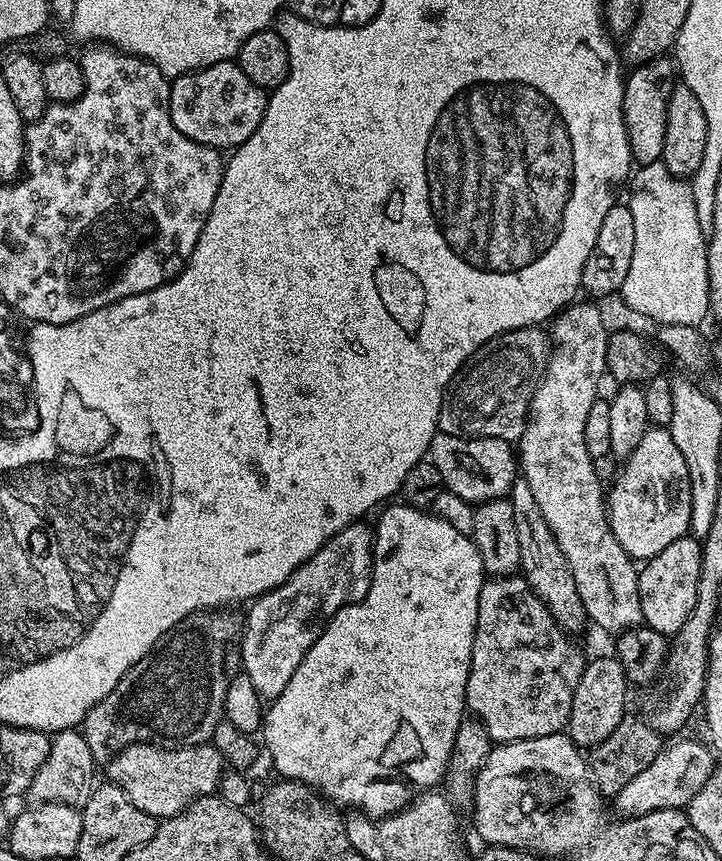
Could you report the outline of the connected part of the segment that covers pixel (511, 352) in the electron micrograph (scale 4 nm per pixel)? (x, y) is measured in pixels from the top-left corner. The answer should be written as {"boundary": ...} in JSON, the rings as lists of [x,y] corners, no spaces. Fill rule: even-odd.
{"boundary":[[[540,326],[503,332],[485,342],[460,367],[444,392],[439,431],[469,440],[498,438],[519,441],[528,425],[528,408],[548,367],[549,355],[550,336]]]}

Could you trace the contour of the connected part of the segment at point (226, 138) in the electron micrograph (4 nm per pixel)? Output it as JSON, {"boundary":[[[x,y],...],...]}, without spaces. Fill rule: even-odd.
{"boundary":[[[223,60],[175,77],[171,85],[170,118],[174,126],[178,126],[186,138],[211,148],[234,150],[247,142],[250,134],[258,130],[264,112],[268,109],[265,89],[254,86],[254,82],[242,74],[239,63],[231,60]]]}

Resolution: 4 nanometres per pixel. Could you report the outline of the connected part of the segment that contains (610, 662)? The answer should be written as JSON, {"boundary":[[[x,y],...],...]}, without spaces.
{"boundary":[[[600,656],[597,660],[589,659],[574,690],[566,734],[581,750],[591,750],[606,742],[606,738],[614,734],[618,722],[622,722],[626,715],[624,707],[628,704],[630,677],[619,660],[608,656]]]}

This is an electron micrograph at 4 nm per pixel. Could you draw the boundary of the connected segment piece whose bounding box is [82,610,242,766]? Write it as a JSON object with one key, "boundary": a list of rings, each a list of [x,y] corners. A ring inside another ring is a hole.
{"boundary":[[[201,610],[199,612],[191,612],[182,622],[177,624],[166,633],[156,647],[152,649],[148,655],[143,656],[128,673],[125,674],[118,682],[118,686],[114,686],[114,690],[110,690],[110,694],[106,694],[106,698],[102,698],[102,702],[95,704],[86,714],[82,725],[82,731],[86,738],[86,746],[90,746],[90,754],[96,759],[97,765],[107,765],[108,761],[112,760],[120,753],[127,744],[158,744],[163,745],[165,742],[171,742],[176,746],[186,744],[207,744],[212,739],[214,730],[225,719],[224,703],[226,702],[226,690],[230,686],[232,677],[237,675],[240,663],[240,634],[242,631],[242,620],[238,615],[235,616],[235,611],[232,610]]]}

